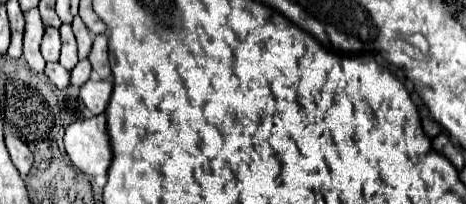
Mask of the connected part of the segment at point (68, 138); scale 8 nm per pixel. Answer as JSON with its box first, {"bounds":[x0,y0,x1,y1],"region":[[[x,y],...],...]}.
{"bounds":[65,115,111,175],"region":[[[93,115],[71,123],[65,131],[65,151],[71,163],[83,173],[105,175],[111,163],[105,115]]]}

